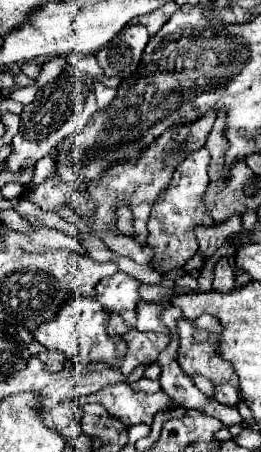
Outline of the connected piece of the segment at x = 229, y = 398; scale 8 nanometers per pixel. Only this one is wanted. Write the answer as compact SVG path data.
M220 384L214 392L216 392L216 400L220 404L226 404L226 406L238 404L238 390L232 384Z

